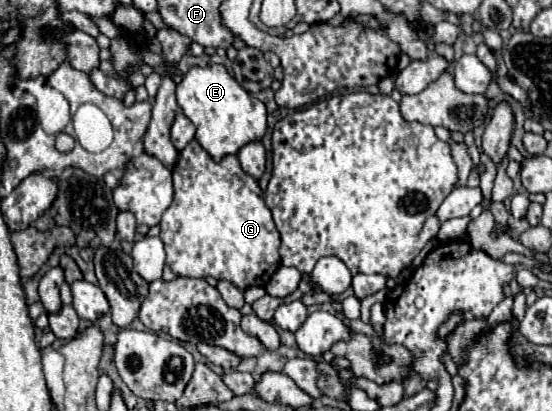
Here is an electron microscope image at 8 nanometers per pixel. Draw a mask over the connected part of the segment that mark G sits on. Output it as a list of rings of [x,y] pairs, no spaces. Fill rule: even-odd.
[[[195,139],[179,153],[179,161],[173,169],[175,199],[171,207],[163,213],[159,223],[161,241],[167,251],[167,265],[175,275],[181,277],[215,277],[231,281],[239,291],[247,287],[265,287],[275,269],[281,263],[279,257],[279,231],[275,229],[271,211],[265,205],[263,191],[255,177],[247,175],[237,155],[225,155],[221,161],[215,161]]]

